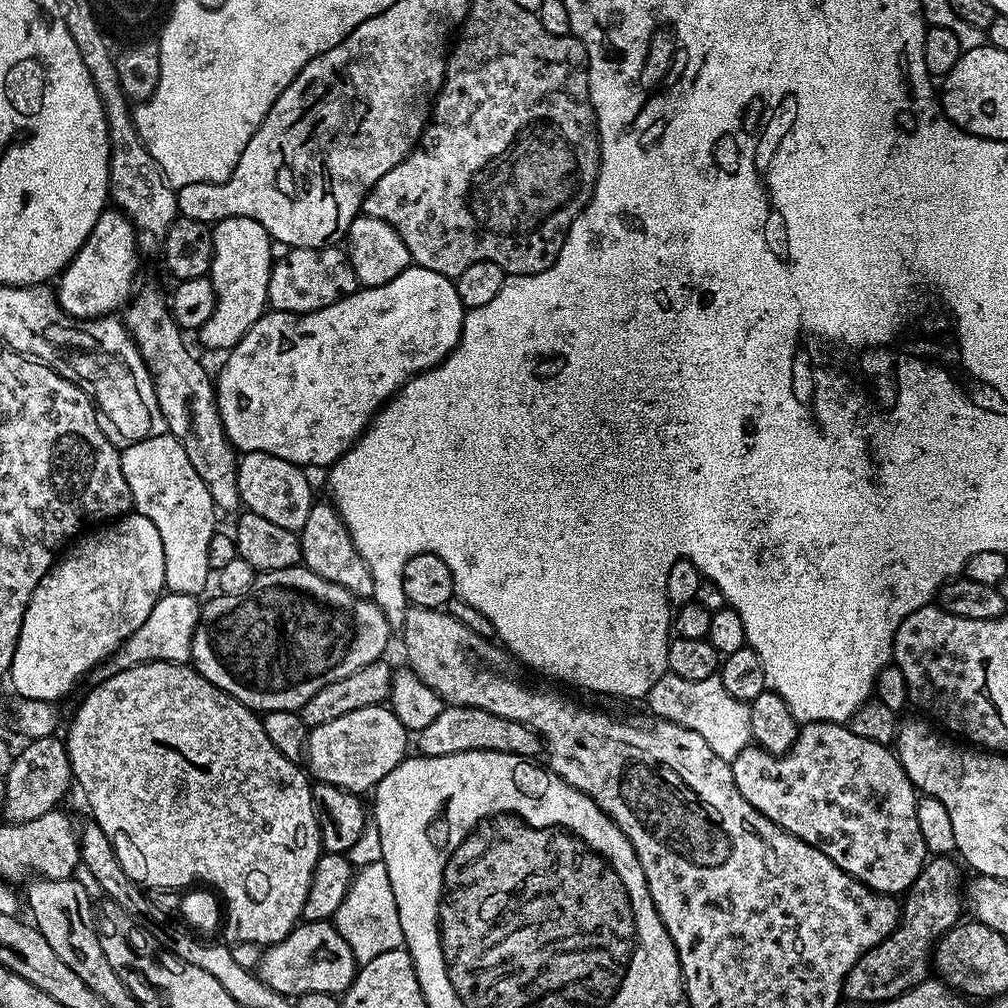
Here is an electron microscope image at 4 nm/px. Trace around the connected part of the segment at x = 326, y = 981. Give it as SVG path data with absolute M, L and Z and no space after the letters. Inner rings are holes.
M327 920L297 923L286 938L263 949L258 965L260 981L289 998L315 992L343 994L354 982L357 971L358 965L346 938L338 934L335 923Z

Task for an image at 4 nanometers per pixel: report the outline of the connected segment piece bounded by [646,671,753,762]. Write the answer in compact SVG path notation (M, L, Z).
M667 671L662 678L658 678L658 682L654 682L646 697L646 703L653 712L653 717L686 726L686 730L694 730L694 734L702 734L710 750L714 750L714 754L718 754L718 758L723 760L731 762L753 743L749 705L728 694L719 675L701 680L687 680Z

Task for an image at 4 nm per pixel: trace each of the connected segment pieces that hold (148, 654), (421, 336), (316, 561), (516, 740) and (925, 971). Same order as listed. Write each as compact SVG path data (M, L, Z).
M165 591L157 600L154 610L150 610L150 618L146 618L146 622L142 622L142 626L138 626L138 630L130 634L130 638L125 640L120 649L99 665L99 675L112 676L115 672L121 672L127 668L133 668L135 664L145 664L151 660L188 664L192 658L192 639L196 633L196 627L200 624L201 611L201 601L195 595Z
M415 266L402 270L398 278L390 278L390 282L382 286L361 287L351 292L349 296L341 296L330 306L317 312L265 311L264 315L258 318L258 322L254 322L254 326L250 326L250 330L246 330L244 337L227 353L228 361L225 362L220 377L217 375L214 380L216 405L220 411L222 426L224 433L228 435L228 441L240 454L264 451L266 454L277 455L278 458L285 459L287 462L307 466L309 469L327 469L352 449L353 444L363 436L365 428L372 423L376 413L399 393L404 383L411 380L413 376L428 371L429 368L437 367L456 349L462 334L465 311L463 302L458 298L456 285L449 277L438 274L434 270Z
M331 502L313 503L306 524L298 535L303 567L309 568L314 574L318 574L338 586L348 588L355 596L371 597L374 590L374 578L370 574L366 562L358 554L342 518L336 512L335 504Z
M449 704L418 734L421 756L445 756L446 754L462 754L470 750L490 750L505 752L525 758L536 758L541 755L542 741L533 728L522 722L514 722L510 718L502 718L492 714L490 710L478 710L470 706Z
M932 856L925 863L919 878L907 893L908 901L903 901L899 924L887 938L878 942L878 946L874 946L866 954L862 954L858 962L854 962L850 974L844 980L842 996L845 1001L879 1006L929 979L930 961L933 959L937 940L962 920L961 865L953 860L948 856Z

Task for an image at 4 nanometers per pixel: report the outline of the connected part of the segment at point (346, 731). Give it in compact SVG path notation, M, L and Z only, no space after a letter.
M384 704L362 706L362 710L350 710L350 714L342 714L342 718L334 718L331 722L322 722L322 726L307 729L306 768L313 781L357 794L371 793L376 784L382 782L382 778L386 778L386 774L390 774L394 766L401 764L409 755L408 739L408 729L398 722L391 707Z

